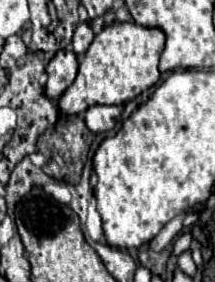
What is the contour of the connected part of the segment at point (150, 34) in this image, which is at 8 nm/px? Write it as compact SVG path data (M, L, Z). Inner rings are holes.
M113 23L113 25L105 27L93 39L93 43L87 49L87 53L81 57L79 73L77 73L73 85L59 97L57 105L59 105L61 113L79 115L79 113L87 111L87 107L93 107L93 105L123 105L123 103L135 99L145 89L153 87L159 81L157 65L159 65L159 55L163 51L163 45L165 45L165 35L159 29L139 27L137 23Z

